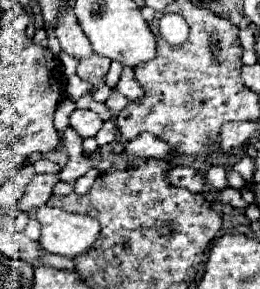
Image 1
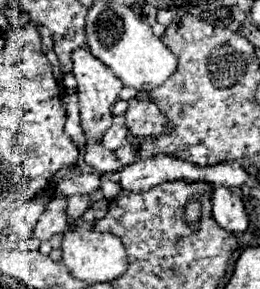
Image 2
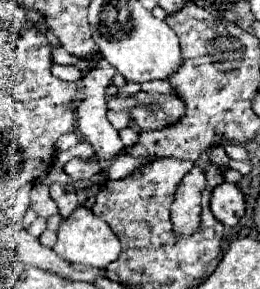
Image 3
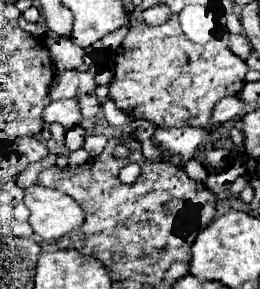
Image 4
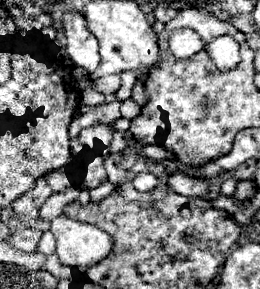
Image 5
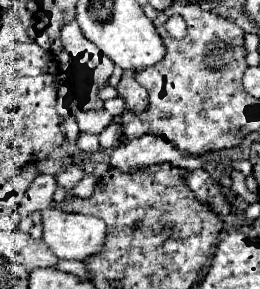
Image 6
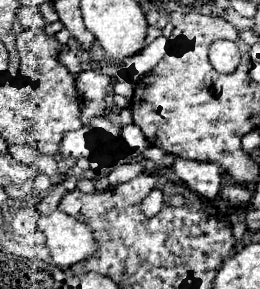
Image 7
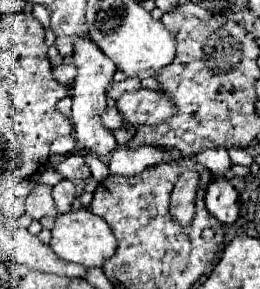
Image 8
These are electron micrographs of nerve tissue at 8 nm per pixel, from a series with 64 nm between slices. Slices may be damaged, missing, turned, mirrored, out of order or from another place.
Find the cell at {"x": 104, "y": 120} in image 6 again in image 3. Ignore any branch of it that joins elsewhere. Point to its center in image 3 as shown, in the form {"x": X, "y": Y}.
{"x": 119, "y": 121}

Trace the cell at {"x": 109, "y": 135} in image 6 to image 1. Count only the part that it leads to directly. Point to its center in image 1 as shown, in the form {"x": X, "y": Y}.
{"x": 109, "y": 130}

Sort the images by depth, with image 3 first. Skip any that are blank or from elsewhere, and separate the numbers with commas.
3, 8, 2, 6, 1, 5, 4, 7

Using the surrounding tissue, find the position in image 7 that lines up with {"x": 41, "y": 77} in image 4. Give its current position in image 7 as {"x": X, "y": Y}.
{"x": 68, "y": 104}

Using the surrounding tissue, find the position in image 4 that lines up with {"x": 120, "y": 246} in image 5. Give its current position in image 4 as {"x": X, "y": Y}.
{"x": 98, "y": 216}

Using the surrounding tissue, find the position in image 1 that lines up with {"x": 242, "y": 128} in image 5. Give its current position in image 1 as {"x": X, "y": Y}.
{"x": 226, "y": 118}

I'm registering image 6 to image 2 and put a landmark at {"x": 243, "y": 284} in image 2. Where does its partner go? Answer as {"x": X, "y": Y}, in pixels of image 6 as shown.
{"x": 227, "y": 272}

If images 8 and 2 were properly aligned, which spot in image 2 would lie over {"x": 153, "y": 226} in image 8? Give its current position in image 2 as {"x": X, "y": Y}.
{"x": 167, "y": 242}

